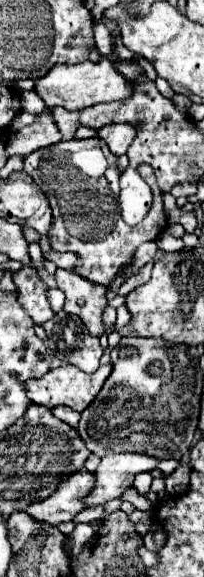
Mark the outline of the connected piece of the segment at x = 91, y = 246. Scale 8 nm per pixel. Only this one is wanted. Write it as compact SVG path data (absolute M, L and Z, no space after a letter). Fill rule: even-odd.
M72 139L50 145L48 149L38 149L32 157L24 159L24 171L50 201L50 247L54 251L76 253L78 263L74 265L74 271L92 283L112 283L118 271L132 263L136 249L146 241L154 241L168 225L162 205L162 191L158 185L154 189L154 203L146 219L134 227L122 221L118 205L118 177L122 175L118 169L118 155L112 155L108 145L100 139Z

